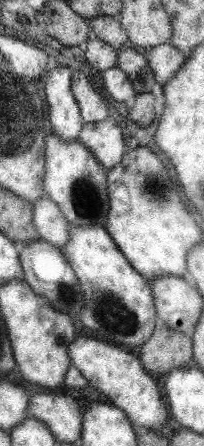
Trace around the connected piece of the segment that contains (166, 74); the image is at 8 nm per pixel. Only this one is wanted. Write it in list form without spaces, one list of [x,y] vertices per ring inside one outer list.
[[[168,42],[142,51],[155,82],[160,86],[173,79],[174,74],[186,62],[186,56]]]

